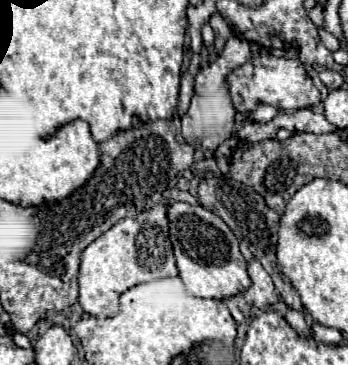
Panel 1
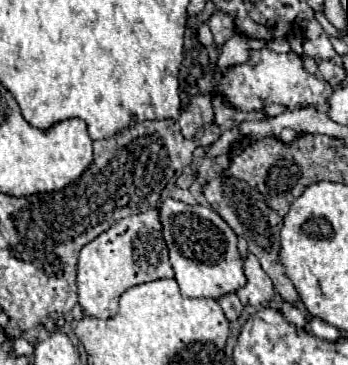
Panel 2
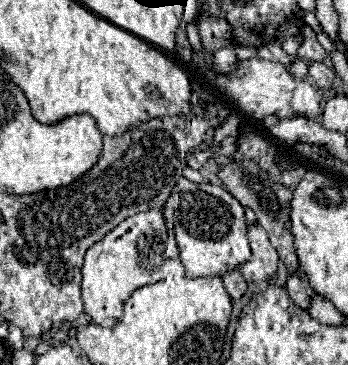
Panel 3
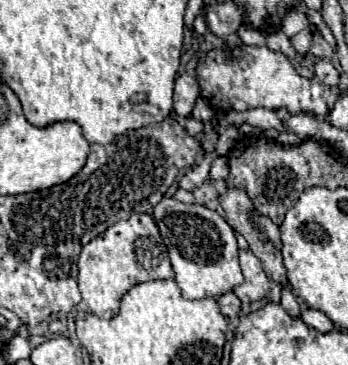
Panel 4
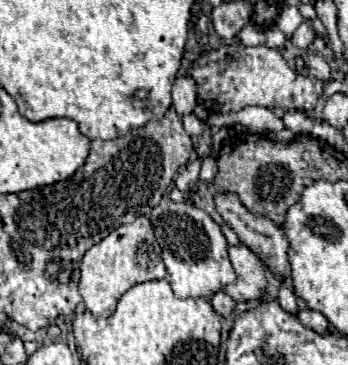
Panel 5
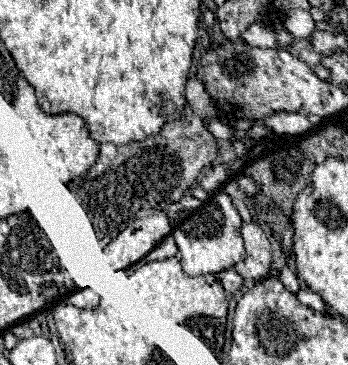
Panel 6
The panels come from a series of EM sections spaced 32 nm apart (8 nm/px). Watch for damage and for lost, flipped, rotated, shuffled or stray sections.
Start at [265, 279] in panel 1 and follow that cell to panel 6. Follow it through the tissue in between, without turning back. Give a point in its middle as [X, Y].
[258, 248]

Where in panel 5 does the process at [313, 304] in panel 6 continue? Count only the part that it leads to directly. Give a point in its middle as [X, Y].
[315, 321]

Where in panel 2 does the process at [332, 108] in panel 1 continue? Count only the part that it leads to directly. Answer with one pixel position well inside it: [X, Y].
[346, 106]

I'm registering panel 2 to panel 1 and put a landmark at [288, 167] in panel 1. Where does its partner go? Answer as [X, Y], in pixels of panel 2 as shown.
[292, 167]

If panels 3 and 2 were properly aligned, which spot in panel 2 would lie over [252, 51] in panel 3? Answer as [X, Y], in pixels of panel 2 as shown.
[262, 42]

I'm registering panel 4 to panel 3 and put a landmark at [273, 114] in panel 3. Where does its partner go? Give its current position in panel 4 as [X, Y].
[282, 105]

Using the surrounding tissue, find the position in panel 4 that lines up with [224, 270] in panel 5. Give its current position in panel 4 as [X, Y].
[232, 270]

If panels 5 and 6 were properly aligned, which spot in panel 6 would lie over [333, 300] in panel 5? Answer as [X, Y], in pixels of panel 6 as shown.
[334, 286]

